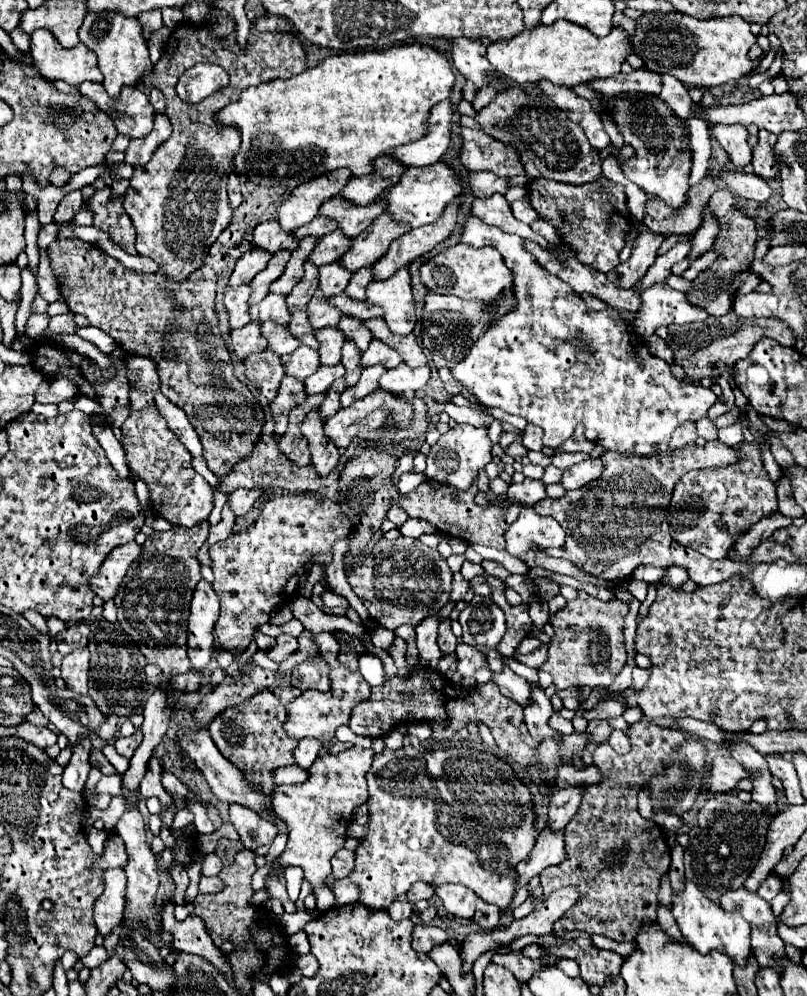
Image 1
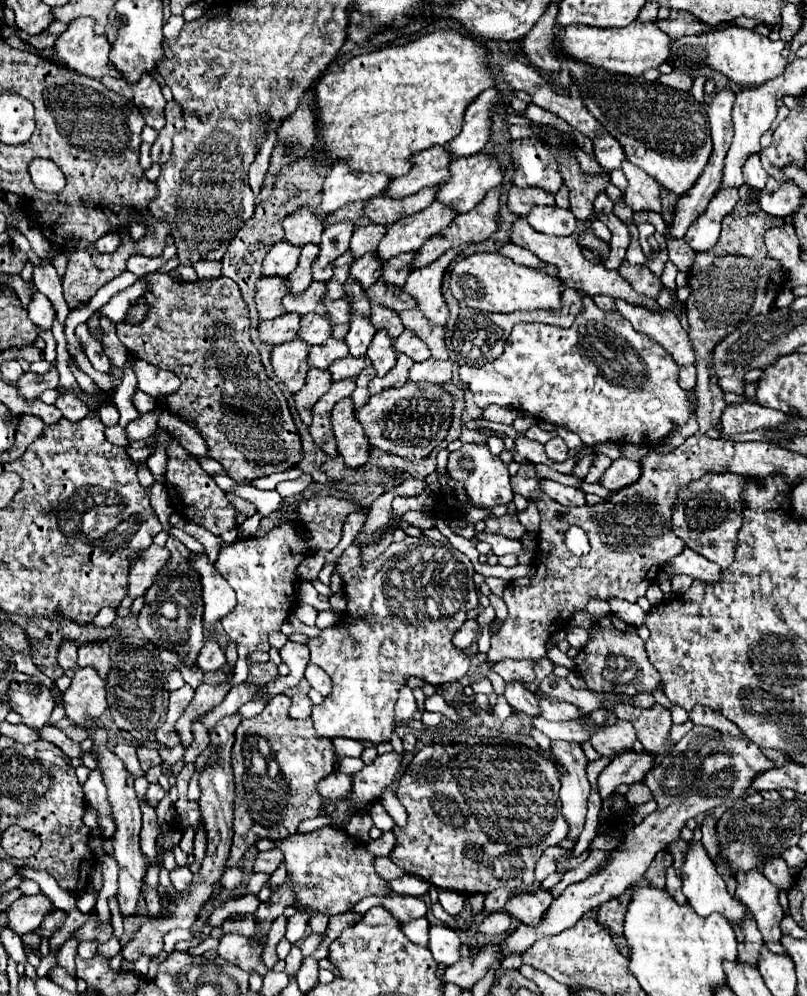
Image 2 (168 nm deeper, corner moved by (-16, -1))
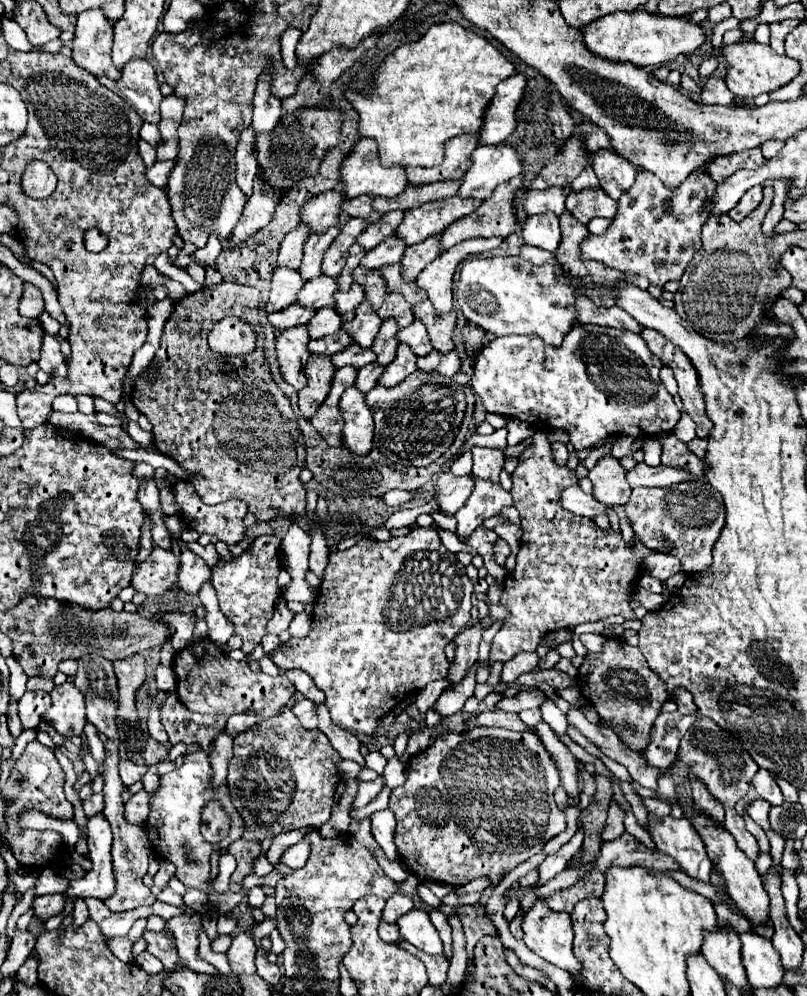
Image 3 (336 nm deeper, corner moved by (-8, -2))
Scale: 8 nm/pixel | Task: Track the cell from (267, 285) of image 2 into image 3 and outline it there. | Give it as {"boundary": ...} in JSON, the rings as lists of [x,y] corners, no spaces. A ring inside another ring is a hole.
{"boundary":[[[276,267],[272,275],[272,289],[270,289],[270,299],[266,305],[268,313],[282,311],[284,307],[292,305],[296,301],[296,295],[300,287],[304,287],[306,279],[298,273],[298,269],[290,267]]]}

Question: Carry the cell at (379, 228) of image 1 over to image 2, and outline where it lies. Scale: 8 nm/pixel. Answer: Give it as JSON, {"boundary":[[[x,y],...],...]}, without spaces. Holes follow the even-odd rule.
{"boundary":[[[432,202],[428,208],[412,216],[400,218],[392,226],[388,226],[384,238],[380,240],[376,256],[380,256],[386,262],[398,254],[418,250],[426,238],[450,226],[454,216],[454,210],[448,210],[440,202]]]}

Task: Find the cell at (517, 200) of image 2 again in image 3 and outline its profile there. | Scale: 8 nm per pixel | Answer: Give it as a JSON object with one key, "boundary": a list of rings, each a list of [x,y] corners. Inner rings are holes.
{"boundary":[[[548,187],[544,191],[526,191],[526,199],[524,199],[524,209],[528,215],[534,213],[554,213],[554,215],[562,215],[564,213],[564,189],[562,187]]]}

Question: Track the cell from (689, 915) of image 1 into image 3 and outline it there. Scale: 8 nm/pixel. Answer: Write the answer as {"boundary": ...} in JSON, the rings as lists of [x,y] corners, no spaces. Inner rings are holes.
{"boundary":[[[650,817],[646,827],[656,849],[674,857],[686,875],[698,881],[710,879],[712,863],[706,855],[706,845],[686,817],[664,817],[660,821]]]}

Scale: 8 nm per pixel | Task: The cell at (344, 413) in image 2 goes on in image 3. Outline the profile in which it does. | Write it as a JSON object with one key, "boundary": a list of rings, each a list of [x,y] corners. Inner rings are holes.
{"boundary":[[[348,387],[340,399],[344,415],[344,445],[348,445],[354,455],[368,455],[374,439],[372,411],[364,399],[366,395],[356,387]]]}

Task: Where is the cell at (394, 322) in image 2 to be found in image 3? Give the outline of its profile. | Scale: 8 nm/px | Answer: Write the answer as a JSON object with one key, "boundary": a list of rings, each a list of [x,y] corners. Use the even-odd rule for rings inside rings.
{"boundary":[[[388,293],[386,299],[384,299],[384,305],[378,309],[378,315],[380,319],[390,319],[394,317],[398,321],[398,327],[408,327],[412,321],[414,321],[414,315],[412,315],[412,305],[402,297],[402,295],[396,295],[396,293]]]}

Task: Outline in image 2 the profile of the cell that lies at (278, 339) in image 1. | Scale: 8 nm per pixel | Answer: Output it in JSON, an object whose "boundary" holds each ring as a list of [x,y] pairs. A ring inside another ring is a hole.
{"boundary":[[[306,314],[302,316],[300,320],[300,338],[308,344],[308,346],[314,346],[314,344],[322,344],[330,338],[330,324],[328,324],[328,318],[326,316],[318,316],[318,314]]]}

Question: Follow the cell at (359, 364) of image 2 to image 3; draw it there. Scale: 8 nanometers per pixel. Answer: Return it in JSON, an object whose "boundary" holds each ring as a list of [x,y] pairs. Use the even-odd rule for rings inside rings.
{"boundary":[[[350,343],[348,349],[332,355],[332,363],[334,367],[346,367],[346,365],[352,365],[356,369],[368,365],[368,363],[374,363],[376,361],[376,353],[372,349],[364,349],[360,347],[358,343]]]}

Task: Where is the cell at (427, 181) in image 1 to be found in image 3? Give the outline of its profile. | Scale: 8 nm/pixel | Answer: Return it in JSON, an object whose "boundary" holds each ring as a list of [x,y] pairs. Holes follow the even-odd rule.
{"boundary":[[[480,145],[472,153],[472,167],[462,179],[460,197],[488,199],[492,191],[522,173],[524,157],[510,145]]]}

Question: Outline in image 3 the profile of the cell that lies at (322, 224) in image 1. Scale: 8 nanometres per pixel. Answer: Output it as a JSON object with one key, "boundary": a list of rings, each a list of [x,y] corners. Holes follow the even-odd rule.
{"boundary":[[[362,195],[362,197],[356,197],[356,199],[348,199],[344,203],[342,213],[348,213],[352,217],[362,217],[362,219],[368,219],[370,223],[374,223],[374,221],[380,219],[380,213],[374,213],[372,201],[374,201],[374,197],[370,197],[370,195],[368,197]]]}

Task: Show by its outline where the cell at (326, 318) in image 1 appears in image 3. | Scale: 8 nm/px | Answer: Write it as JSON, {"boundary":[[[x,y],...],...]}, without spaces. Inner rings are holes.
{"boundary":[[[356,267],[354,269],[354,281],[364,285],[366,291],[366,301],[378,309],[380,303],[386,297],[386,287],[384,287],[384,279],[380,279],[380,269],[366,269],[366,267]]]}

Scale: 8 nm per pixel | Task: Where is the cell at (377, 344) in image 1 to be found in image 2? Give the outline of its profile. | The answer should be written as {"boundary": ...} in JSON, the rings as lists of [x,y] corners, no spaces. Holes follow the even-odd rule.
{"boundary":[[[404,330],[394,340],[394,350],[398,354],[408,354],[414,362],[424,362],[430,358],[430,350],[426,348],[426,344],[416,334],[412,334],[410,330]]]}

